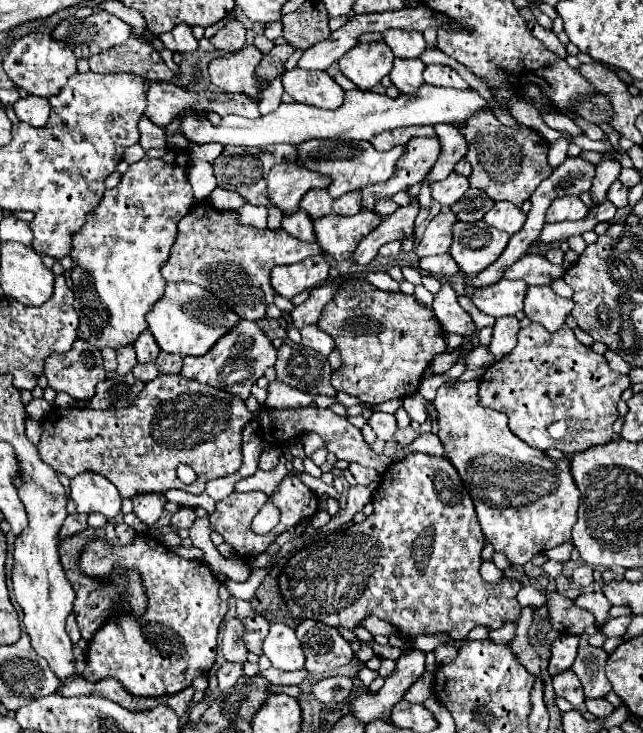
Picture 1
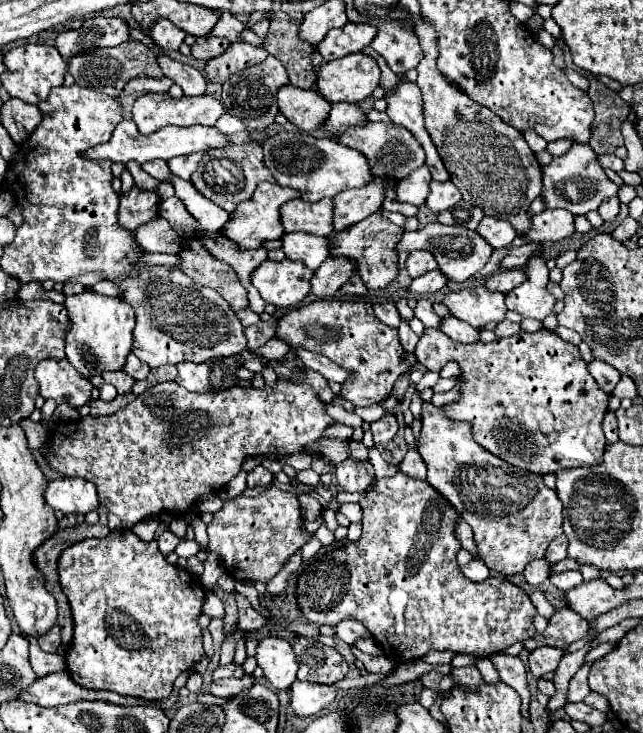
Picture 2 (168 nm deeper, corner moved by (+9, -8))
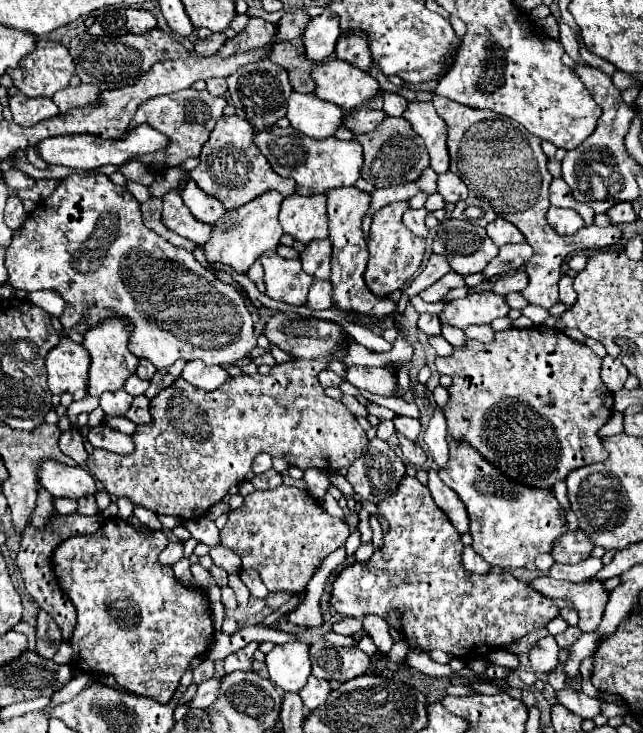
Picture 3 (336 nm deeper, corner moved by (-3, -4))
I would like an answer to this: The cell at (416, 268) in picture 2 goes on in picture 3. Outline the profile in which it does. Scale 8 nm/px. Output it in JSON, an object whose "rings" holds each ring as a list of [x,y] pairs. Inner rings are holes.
{"rings":[[[432,253],[432,255],[428,257],[426,267],[414,277],[414,281],[410,283],[410,287],[406,289],[406,297],[418,295],[422,289],[426,289],[426,287],[430,287],[432,283],[436,283],[436,281],[438,281],[440,277],[444,277],[448,271],[450,271],[450,265],[448,265],[448,261],[444,259],[444,255]]]}

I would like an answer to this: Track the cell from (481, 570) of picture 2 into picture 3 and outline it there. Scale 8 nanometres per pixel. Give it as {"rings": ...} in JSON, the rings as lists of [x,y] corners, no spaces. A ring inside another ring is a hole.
{"rings":[[[466,547],[464,549],[464,555],[462,555],[462,563],[468,571],[472,573],[490,573],[492,571],[492,565],[486,563],[472,547]]]}

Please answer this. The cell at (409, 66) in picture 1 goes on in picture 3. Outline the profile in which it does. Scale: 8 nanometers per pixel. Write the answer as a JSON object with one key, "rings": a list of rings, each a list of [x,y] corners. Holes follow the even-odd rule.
{"rings":[[[410,101],[404,119],[410,121],[412,129],[424,139],[430,153],[430,167],[436,173],[446,173],[450,169],[450,157],[446,147],[446,127],[438,117],[430,101]]]}

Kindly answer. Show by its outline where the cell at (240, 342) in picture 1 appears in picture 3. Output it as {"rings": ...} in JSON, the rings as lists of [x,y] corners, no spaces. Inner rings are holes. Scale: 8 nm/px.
{"rings":[[[190,361],[186,363],[184,371],[182,371],[182,377],[192,383],[194,387],[200,387],[204,391],[214,391],[218,387],[222,387],[230,375],[228,371],[222,367],[222,365],[204,365],[202,361]]]}

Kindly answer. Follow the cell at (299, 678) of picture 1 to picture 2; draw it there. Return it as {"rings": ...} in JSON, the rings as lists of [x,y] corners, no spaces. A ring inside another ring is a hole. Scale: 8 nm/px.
{"rings":[[[244,675],[242,679],[218,679],[210,683],[210,693],[216,697],[234,697],[236,693],[240,693],[242,689],[250,687],[254,681],[250,675]]]}

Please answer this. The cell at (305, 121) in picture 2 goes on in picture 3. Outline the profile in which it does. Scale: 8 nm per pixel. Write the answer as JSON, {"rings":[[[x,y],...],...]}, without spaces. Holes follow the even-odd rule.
{"rings":[[[292,91],[288,99],[288,115],[290,125],[310,137],[324,139],[332,137],[336,129],[342,125],[344,111],[334,103],[326,103],[314,93],[298,93]]]}

